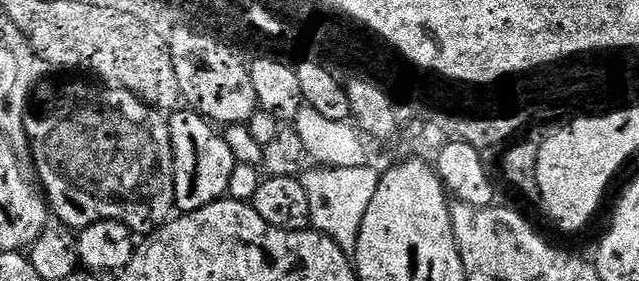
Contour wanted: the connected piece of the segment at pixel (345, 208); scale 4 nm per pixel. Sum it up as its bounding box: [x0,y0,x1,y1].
[301,164,381,251]

